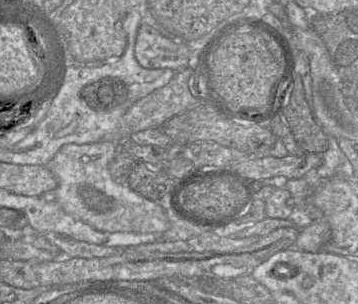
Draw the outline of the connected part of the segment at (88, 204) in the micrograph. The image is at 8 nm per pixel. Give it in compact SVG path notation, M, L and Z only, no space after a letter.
M108 140L63 145L46 166L57 180L57 187L50 197L67 214L99 231L162 235L170 228L170 220L164 207L139 195L128 185L117 182L108 170L108 164L119 147L121 145Z

